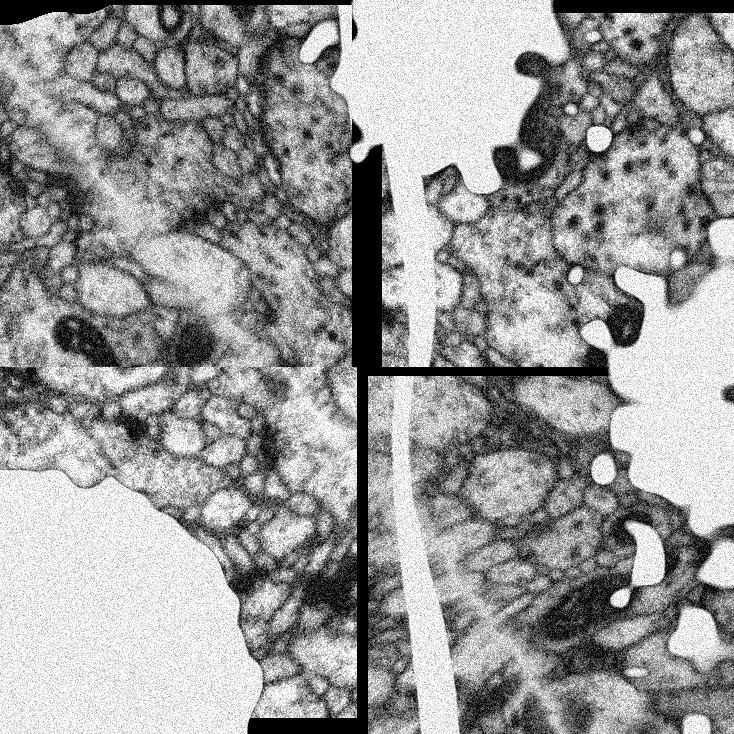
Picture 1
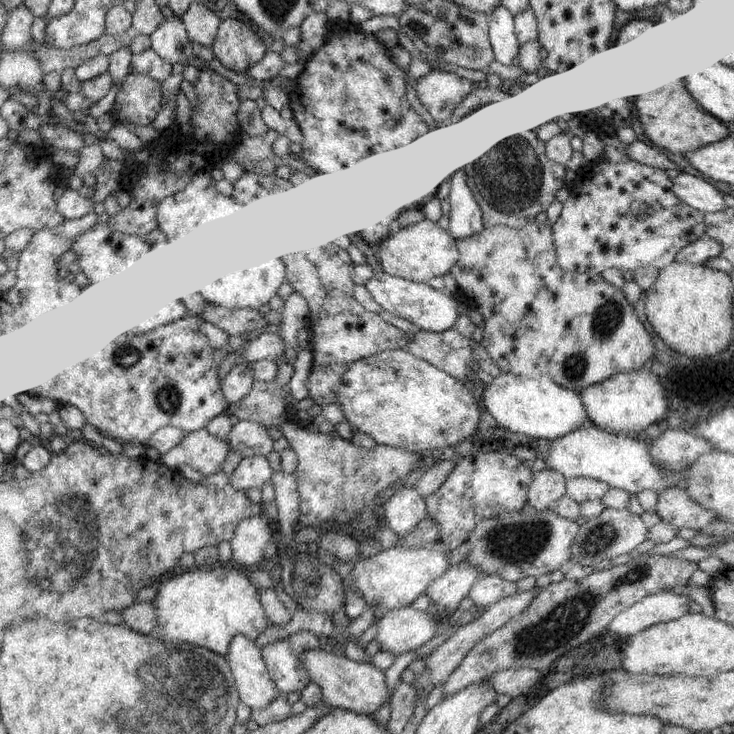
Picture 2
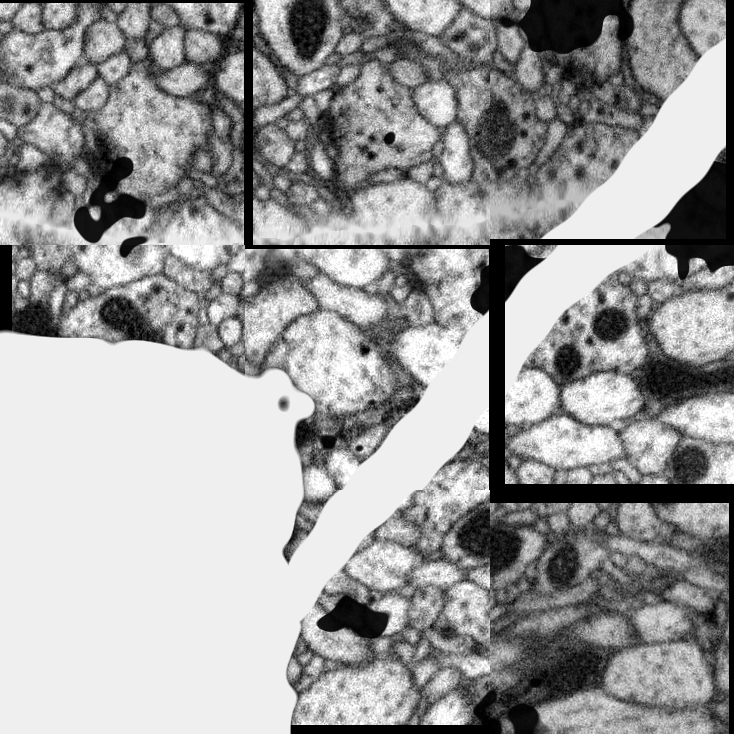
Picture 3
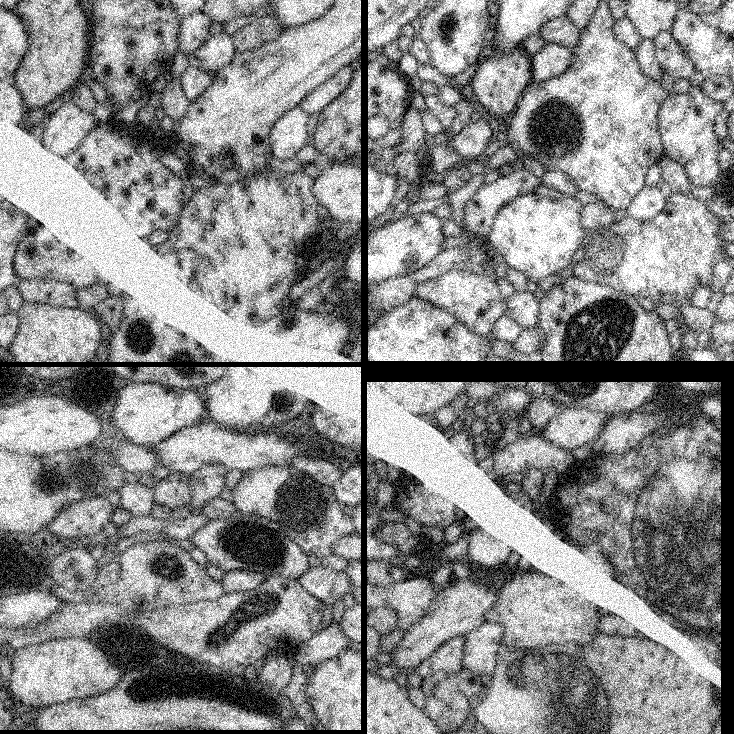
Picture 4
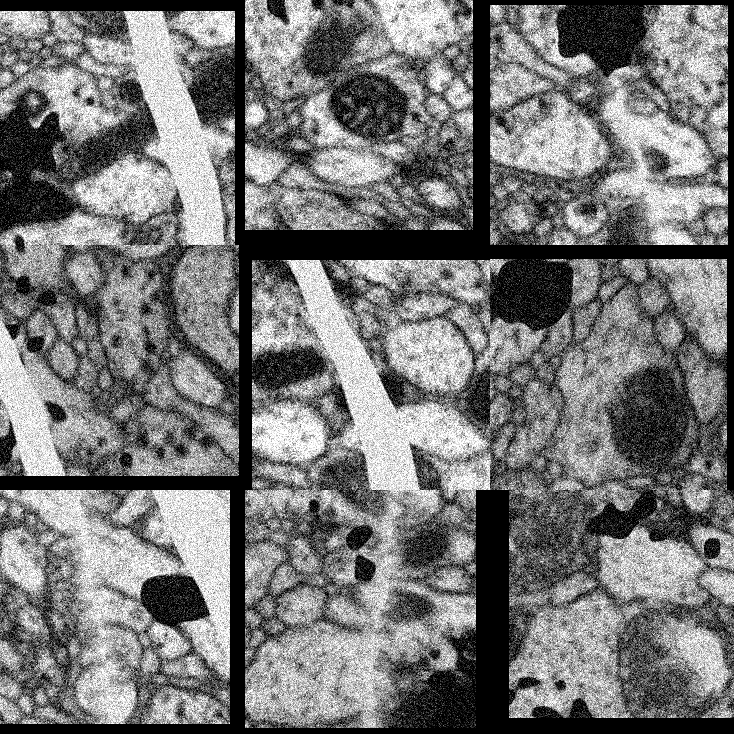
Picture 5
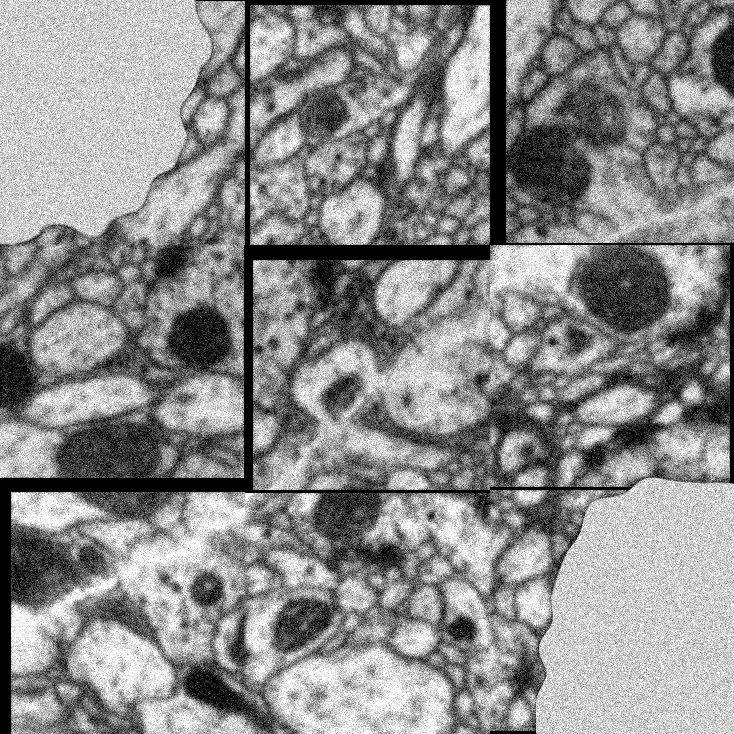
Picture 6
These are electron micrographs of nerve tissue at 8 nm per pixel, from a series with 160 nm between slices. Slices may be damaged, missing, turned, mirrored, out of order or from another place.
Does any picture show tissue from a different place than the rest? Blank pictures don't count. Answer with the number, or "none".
none

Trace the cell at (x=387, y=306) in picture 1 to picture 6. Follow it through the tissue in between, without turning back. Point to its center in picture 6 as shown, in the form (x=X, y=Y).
(x=413, y=282)

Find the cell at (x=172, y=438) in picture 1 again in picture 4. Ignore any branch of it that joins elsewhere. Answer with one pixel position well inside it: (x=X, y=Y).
(x=570, y=428)

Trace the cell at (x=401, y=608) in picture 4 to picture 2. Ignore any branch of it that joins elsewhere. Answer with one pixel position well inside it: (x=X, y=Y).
(x=395, y=578)

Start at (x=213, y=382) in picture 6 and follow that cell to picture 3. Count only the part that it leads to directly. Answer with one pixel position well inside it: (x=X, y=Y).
(x=599, y=399)

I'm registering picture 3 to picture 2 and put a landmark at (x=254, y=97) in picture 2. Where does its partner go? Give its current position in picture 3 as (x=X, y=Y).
(x=280, y=111)

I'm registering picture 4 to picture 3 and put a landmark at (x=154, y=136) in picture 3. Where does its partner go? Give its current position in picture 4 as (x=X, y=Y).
(x=590, y=114)

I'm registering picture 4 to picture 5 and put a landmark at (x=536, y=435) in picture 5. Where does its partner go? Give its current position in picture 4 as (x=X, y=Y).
(x=678, y=151)

